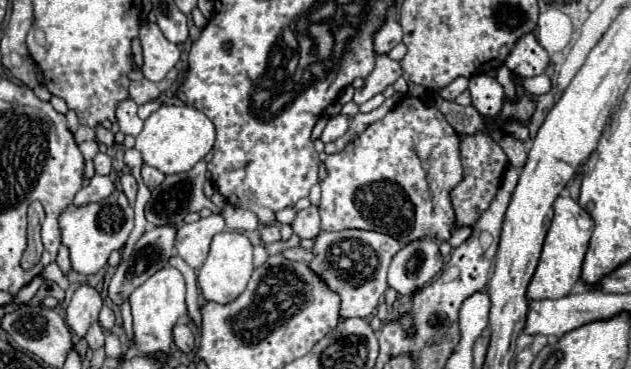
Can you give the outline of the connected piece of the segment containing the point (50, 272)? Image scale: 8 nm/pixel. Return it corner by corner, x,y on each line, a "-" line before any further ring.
49,264
45,270
43,270
43,276
45,278
49,278
51,282
57,282
63,290
69,286
69,280
67,280
67,276
61,272
61,268
57,266
57,264

